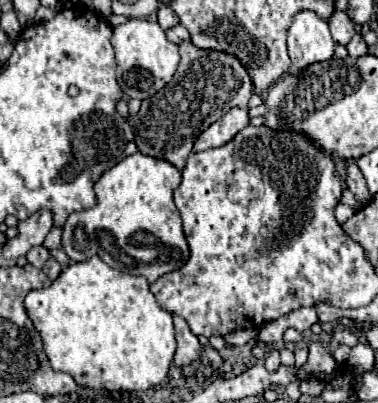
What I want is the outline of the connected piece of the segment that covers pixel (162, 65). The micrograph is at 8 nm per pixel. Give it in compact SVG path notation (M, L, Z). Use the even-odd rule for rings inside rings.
M128 18L124 24L116 26L112 34L112 46L118 64L118 84L124 94L138 100L154 96L158 90L162 90L168 80L172 80L180 62L178 46L164 36L164 30L158 26L158 22L146 18Z

